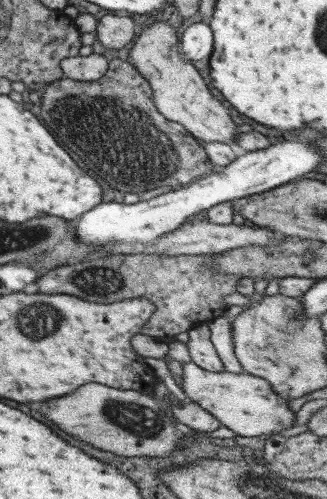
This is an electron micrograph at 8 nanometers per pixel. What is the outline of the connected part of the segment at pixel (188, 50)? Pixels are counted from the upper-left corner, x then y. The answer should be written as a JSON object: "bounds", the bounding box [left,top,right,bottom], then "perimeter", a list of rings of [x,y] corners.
{"bounds":[180,21,214,61],"perimeter":[[[204,21],[195,22],[182,32],[180,52],[188,61],[210,58],[214,49],[211,26]]]}

